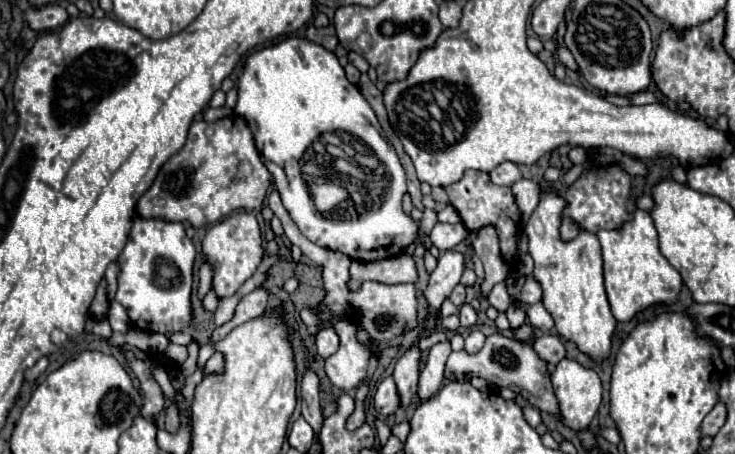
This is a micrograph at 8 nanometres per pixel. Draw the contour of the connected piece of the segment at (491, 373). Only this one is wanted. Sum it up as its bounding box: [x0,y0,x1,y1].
[445,333,561,421]

